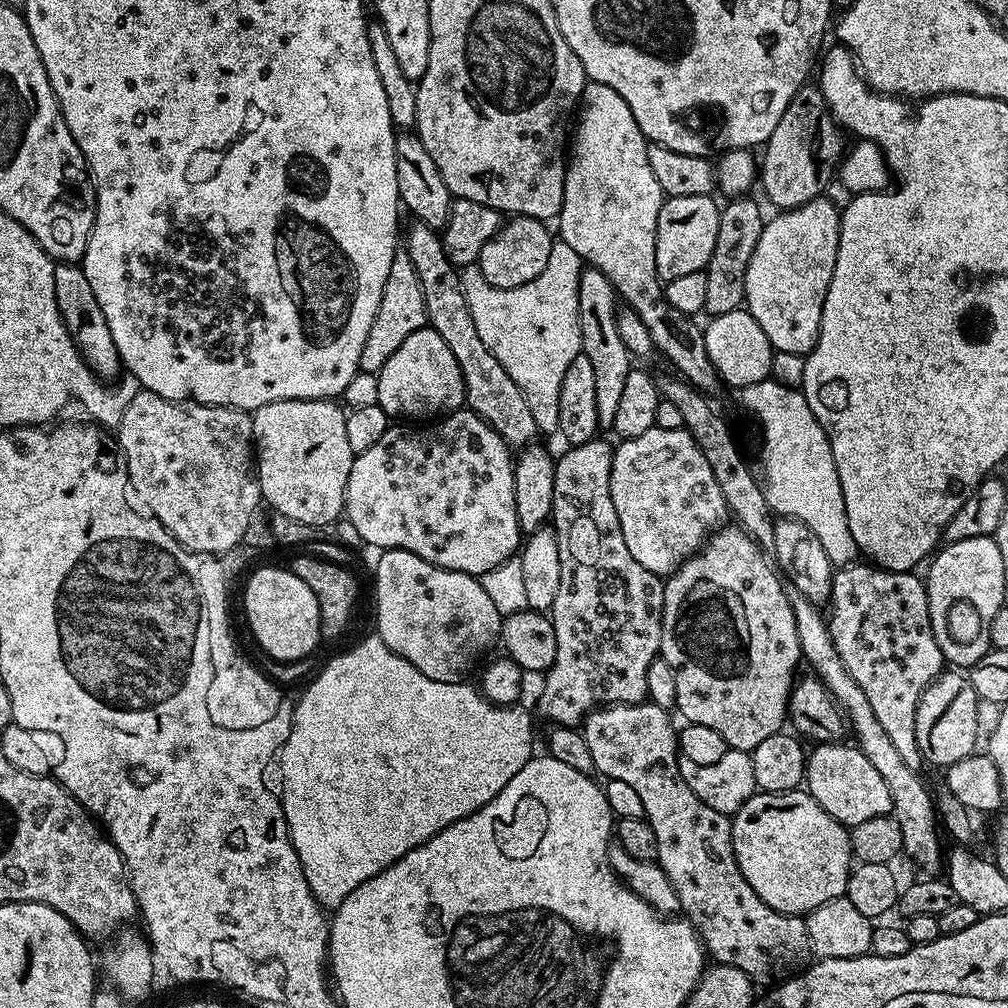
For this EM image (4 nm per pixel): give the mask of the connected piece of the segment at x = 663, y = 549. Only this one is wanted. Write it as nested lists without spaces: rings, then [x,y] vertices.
[[[651,428],[646,434],[630,436],[619,441],[612,454],[610,472],[610,498],[614,498],[614,510],[618,510],[618,526],[630,550],[634,562],[646,566],[655,576],[667,578],[690,557],[695,556],[704,547],[709,536],[722,528],[730,513],[718,490],[718,481],[706,454],[698,448],[698,442],[689,434],[687,428],[662,430]]]

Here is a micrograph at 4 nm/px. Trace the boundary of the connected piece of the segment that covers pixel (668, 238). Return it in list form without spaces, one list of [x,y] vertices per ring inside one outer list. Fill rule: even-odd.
[[[670,196],[665,199],[656,227],[656,275],[661,281],[707,269],[720,229],[720,208],[714,201],[712,196]]]

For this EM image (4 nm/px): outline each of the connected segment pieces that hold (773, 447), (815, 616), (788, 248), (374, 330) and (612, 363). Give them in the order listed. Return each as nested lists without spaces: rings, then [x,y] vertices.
[[[769,378],[751,384],[738,392],[745,410],[753,412],[757,422],[764,427],[762,487],[768,499],[768,507],[777,517],[788,517],[802,522],[816,535],[818,542],[822,542],[822,550],[826,550],[833,565],[847,566],[857,559],[858,549],[854,542],[854,534],[850,534],[850,526],[846,522],[842,486],[838,482],[838,470],[834,466],[828,436],[822,430],[818,418],[814,418],[814,410],[810,410],[810,402],[806,402],[803,391],[799,387],[791,388],[790,385],[776,379]]]
[[[785,587],[784,593],[794,610],[794,622],[798,626],[798,640],[800,642],[800,655],[805,661],[809,660],[812,669],[818,679],[823,682],[832,694],[833,700],[840,705],[850,730],[856,734],[858,747],[866,758],[870,758],[870,763],[874,765],[874,770],[882,774],[882,782],[890,790],[892,799],[891,815],[896,817],[898,826],[902,826],[902,842],[904,843],[903,855],[909,856],[916,864],[921,864],[924,868],[929,868],[929,873],[936,874],[942,868],[942,861],[946,856],[945,845],[940,845],[942,828],[938,823],[936,815],[936,802],[933,793],[928,793],[928,788],[920,778],[921,773],[917,769],[906,766],[902,762],[898,750],[894,750],[894,742],[890,742],[890,734],[882,730],[882,722],[874,718],[874,709],[870,706],[866,694],[862,694],[862,686],[854,682],[850,676],[834,642],[828,634],[828,625],[825,617],[820,617],[821,610],[815,603],[808,600],[794,587]]]
[[[817,198],[806,202],[797,208],[789,208],[781,211],[780,216],[776,216],[765,223],[762,230],[762,238],[758,238],[758,246],[754,246],[754,255],[750,258],[750,266],[746,268],[746,290],[744,291],[744,304],[746,311],[754,318],[754,322],[758,322],[758,326],[762,326],[762,334],[766,334],[766,338],[772,343],[773,349],[777,353],[785,352],[788,356],[807,357],[812,351],[812,347],[818,342],[820,337],[820,323],[822,322],[822,306],[826,302],[826,290],[830,290],[830,278],[834,274],[834,262],[838,258],[838,246],[840,245],[840,214],[841,209],[835,208],[830,201],[825,198]]]
[[[397,251],[394,262],[390,262],[390,274],[386,274],[386,286],[382,286],[382,302],[378,302],[378,314],[374,314],[374,326],[370,326],[370,334],[366,334],[366,346],[362,346],[360,372],[378,374],[382,366],[386,366],[386,358],[414,334],[414,330],[425,327],[428,323],[426,298],[422,294],[422,282],[418,278],[418,270],[414,270],[414,262],[410,262],[407,251]]]
[[[585,267],[578,282],[578,326],[580,327],[580,350],[590,358],[594,366],[594,394],[598,398],[598,422],[601,429],[612,428],[614,414],[618,414],[618,402],[626,383],[626,374],[634,371],[634,357],[629,352],[622,334],[618,334],[616,309],[618,297],[610,278],[597,268]]]

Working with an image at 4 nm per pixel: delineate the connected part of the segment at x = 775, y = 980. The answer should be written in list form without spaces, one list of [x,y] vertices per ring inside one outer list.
[[[641,702],[638,704],[605,704],[593,708],[582,721],[582,731],[586,738],[586,746],[590,750],[590,758],[594,758],[596,772],[599,775],[604,775],[604,778],[608,780],[627,782],[638,793],[638,798],[644,807],[644,819],[648,821],[648,825],[654,830],[654,838],[658,838],[658,854],[656,855],[656,860],[659,863],[660,869],[666,874],[666,878],[670,878],[670,886],[674,886],[674,890],[678,894],[680,912],[696,925],[703,943],[706,945],[707,955],[715,963],[734,966],[738,970],[742,970],[752,979],[753,985],[760,986],[760,984],[768,984],[767,986],[775,986],[777,984],[783,984],[785,980],[790,980],[793,976],[799,976],[805,968],[813,963],[814,957],[812,947],[810,946],[808,921],[804,916],[787,916],[786,914],[782,914],[778,910],[766,906],[766,902],[762,902],[762,898],[758,898],[758,894],[754,894],[750,882],[746,882],[746,878],[736,861],[734,846],[732,845],[731,819],[723,816],[718,810],[706,806],[706,802],[702,802],[702,798],[698,798],[698,794],[694,794],[694,790],[690,790],[690,786],[686,786],[686,782],[680,777],[678,732],[675,727],[672,729],[672,720],[668,716],[671,715],[665,709],[659,708],[657,704],[651,702]]]

